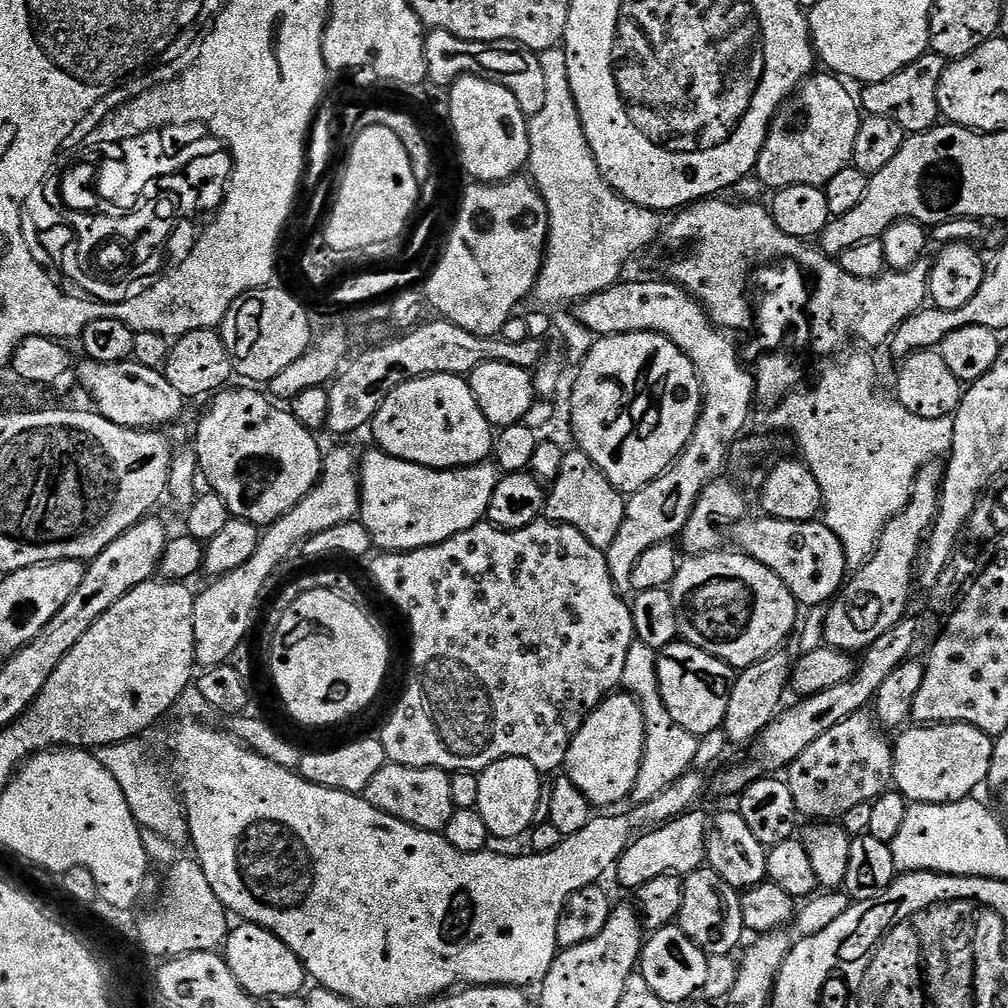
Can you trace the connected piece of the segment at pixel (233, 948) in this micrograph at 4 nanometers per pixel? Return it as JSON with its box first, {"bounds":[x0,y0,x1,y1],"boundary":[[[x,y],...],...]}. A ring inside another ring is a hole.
{"bounds":[222,922,306,998],"boundary":[[[240,922],[229,931],[227,940],[222,945],[222,955],[228,961],[234,978],[242,985],[245,992],[253,998],[263,998],[274,994],[290,994],[291,996],[303,993],[306,988],[306,973],[304,961],[300,960],[270,930],[261,924]]]}

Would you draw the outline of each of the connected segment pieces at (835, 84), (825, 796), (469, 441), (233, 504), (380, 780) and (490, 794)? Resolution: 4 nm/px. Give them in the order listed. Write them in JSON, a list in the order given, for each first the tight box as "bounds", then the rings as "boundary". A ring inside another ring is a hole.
[{"bounds":[754,74,862,190],"boundary":[[[813,74],[796,89],[780,106],[771,127],[768,140],[760,151],[754,175],[764,183],[765,189],[779,190],[790,186],[814,186],[819,188],[830,182],[838,170],[849,167],[854,154],[854,138],[858,138],[862,108],[857,97],[847,88],[843,79],[832,74]]]},{"bounds":[786,710,893,822],"boundary":[[[865,710],[838,722],[838,726],[826,730],[822,738],[814,738],[814,742],[810,742],[808,749],[798,754],[795,762],[789,764],[786,769],[786,782],[790,786],[790,794],[794,794],[794,806],[797,813],[801,817],[809,816],[807,819],[812,822],[836,822],[844,817],[846,810],[854,810],[854,806],[871,804],[884,792],[889,791],[893,783],[893,741],[887,740],[883,734],[885,735],[878,727],[873,713]]]},{"bounds":[370,376,494,468],"boundary":[[[423,376],[417,380],[406,382],[402,386],[398,386],[384,399],[382,406],[378,410],[378,414],[372,419],[370,425],[370,433],[377,440],[379,447],[387,452],[389,456],[405,460],[406,462],[414,462],[421,464],[427,468],[468,468],[472,464],[485,463],[493,455],[494,452],[494,428],[489,424],[488,420],[482,414],[482,410],[478,406],[478,402],[474,398],[471,386],[468,385],[467,379],[463,376]]]},{"bounds":[194,387,325,526],"boundary":[[[229,387],[211,397],[212,405],[196,428],[194,451],[203,479],[208,479],[207,487],[228,503],[229,513],[254,525],[267,526],[298,506],[298,502],[302,502],[302,498],[316,487],[320,471],[324,468],[325,453],[322,448],[320,452],[317,437],[302,426],[287,407],[278,406],[277,401],[263,391],[255,392],[252,389],[255,387],[244,387],[248,388]],[[251,460],[265,460],[276,467],[264,484],[264,492],[257,496],[252,496],[240,477],[244,464]]]},{"bounds":[362,762,454,833],"boundary":[[[386,762],[374,778],[370,778],[370,786],[362,793],[364,799],[378,810],[398,818],[415,828],[427,832],[443,833],[446,822],[450,822],[450,814],[454,814],[454,798],[450,795],[451,775],[442,768],[415,768],[405,764]]]},{"bounds":[476,758,542,838],"boundary":[[[506,758],[494,762],[479,773],[478,802],[476,808],[486,821],[489,833],[498,838],[523,837],[533,827],[537,819],[536,811],[542,808],[540,780],[542,774],[526,758]]]}]

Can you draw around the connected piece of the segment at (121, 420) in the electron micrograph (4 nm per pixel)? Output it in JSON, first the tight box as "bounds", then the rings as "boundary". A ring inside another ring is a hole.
{"bounds":[80,359,186,430],"boundary":[[[85,359],[80,368],[80,384],[92,392],[96,399],[95,411],[110,422],[127,428],[160,430],[163,424],[172,424],[184,412],[186,401],[174,386],[164,377],[163,371],[137,364],[135,360],[123,360],[117,364],[103,364],[97,360]]]}

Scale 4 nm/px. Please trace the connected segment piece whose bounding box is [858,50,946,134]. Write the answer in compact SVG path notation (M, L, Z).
M929 50L910 66L898 70L898 74L890 74L890 78L882 82L867 85L861 91L864 93L859 93L859 103L867 115L890 118L890 122L898 122L898 126L902 126L905 133L929 132L931 128L937 127L941 119L938 86L942 82L945 67L944 57Z

